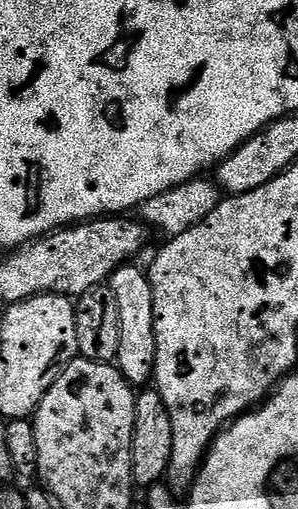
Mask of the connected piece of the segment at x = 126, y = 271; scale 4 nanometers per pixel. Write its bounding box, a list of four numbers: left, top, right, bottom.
[109,262,157,390]

